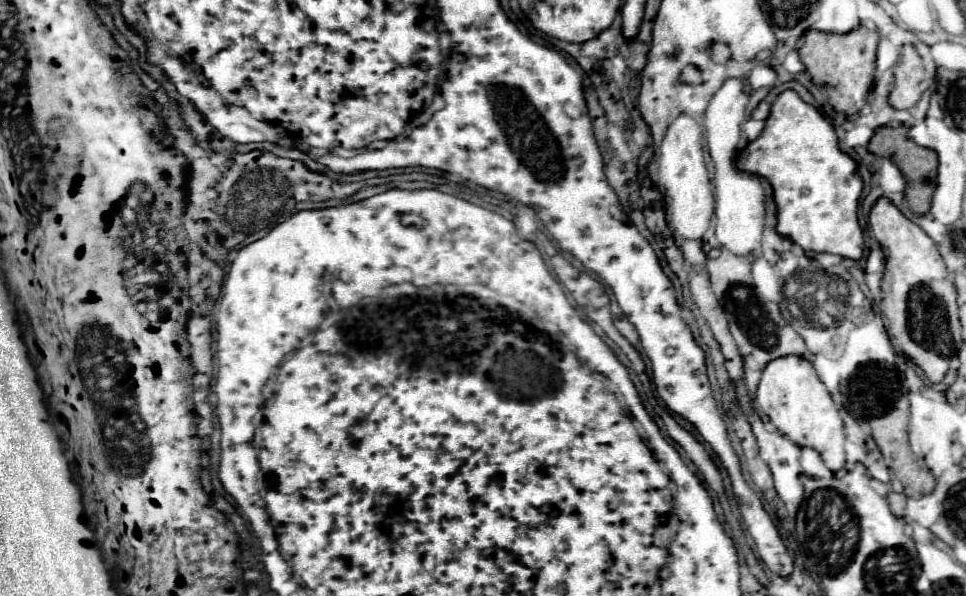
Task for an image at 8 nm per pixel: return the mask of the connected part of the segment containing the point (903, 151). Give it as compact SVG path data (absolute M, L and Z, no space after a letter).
M906 126L878 128L876 134L872 136L870 144L868 144L868 150L872 154L876 154L876 156L890 158L900 168L900 172L902 172L902 176L906 178L908 184L918 184L918 186L906 186L904 196L906 196L906 200L910 204L910 210L914 210L918 214L926 214L930 210L932 194L934 194L934 188L936 188L936 168L938 168L936 152L928 150L928 148L922 148L912 138L908 138L908 128Z

